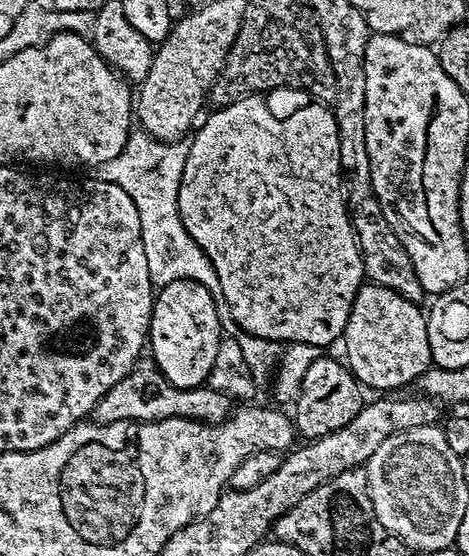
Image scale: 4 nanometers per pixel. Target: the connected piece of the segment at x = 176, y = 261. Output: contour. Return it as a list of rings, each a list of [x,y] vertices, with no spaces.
[[[145,130],[131,131],[124,150],[108,162],[97,165],[97,179],[112,182],[136,202],[144,254],[148,254],[149,280],[156,286],[177,280],[195,280],[207,286],[217,285],[216,270],[204,250],[191,238],[178,209],[180,182],[188,148],[182,142],[157,140]]]

